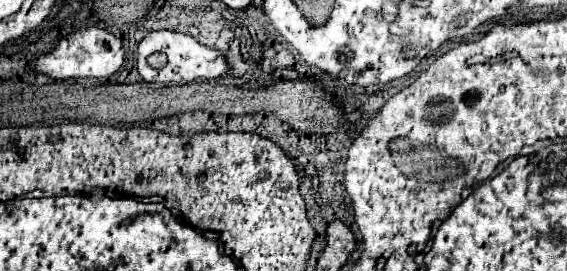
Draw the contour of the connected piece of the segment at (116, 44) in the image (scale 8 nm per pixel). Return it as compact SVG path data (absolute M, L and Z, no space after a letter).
M90 27L90 29L80 29L66 39L60 41L60 45L50 53L42 55L40 59L30 63L32 69L38 73L44 73L52 79L78 79L78 77L90 77L90 79L108 79L116 71L122 69L124 65L124 47L122 41L114 35L110 35L104 29Z

